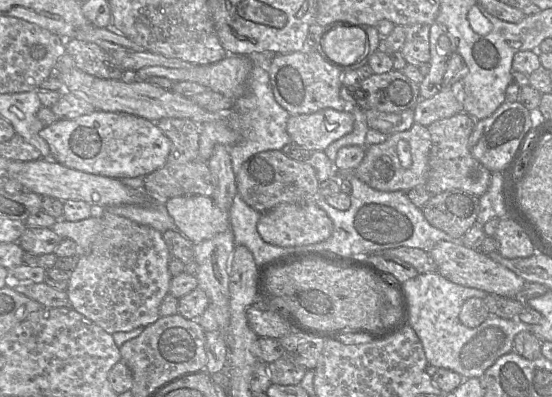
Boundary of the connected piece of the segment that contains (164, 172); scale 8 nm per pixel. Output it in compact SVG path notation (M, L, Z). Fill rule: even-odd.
M165 118L157 127L171 142L171 150L165 165L144 177L144 190L153 202L165 203L170 198L183 196L206 196L214 194L208 163L199 158L199 126L187 119Z

